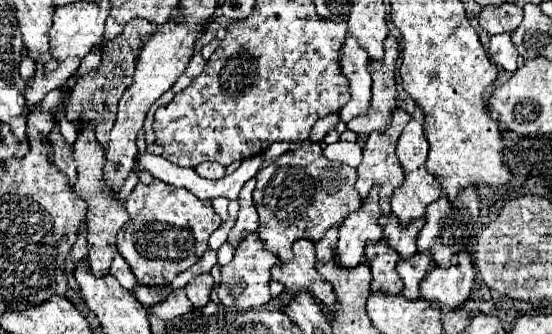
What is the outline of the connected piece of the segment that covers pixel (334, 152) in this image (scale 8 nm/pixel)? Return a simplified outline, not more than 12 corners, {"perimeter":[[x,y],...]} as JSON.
{"perimeter":[[336,142],[324,148],[328,160],[356,168],[362,160],[358,142]]}

